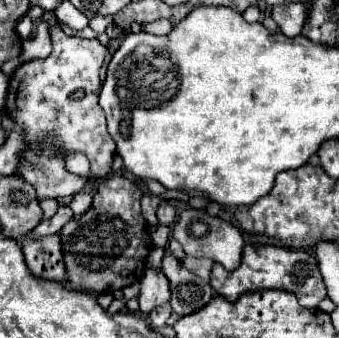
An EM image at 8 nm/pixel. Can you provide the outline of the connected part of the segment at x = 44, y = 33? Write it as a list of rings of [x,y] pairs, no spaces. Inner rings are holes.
[[[39,23],[37,35],[23,43],[23,51],[19,57],[23,61],[31,61],[31,59],[45,59],[49,53],[51,53],[51,39],[49,39],[47,23]]]

